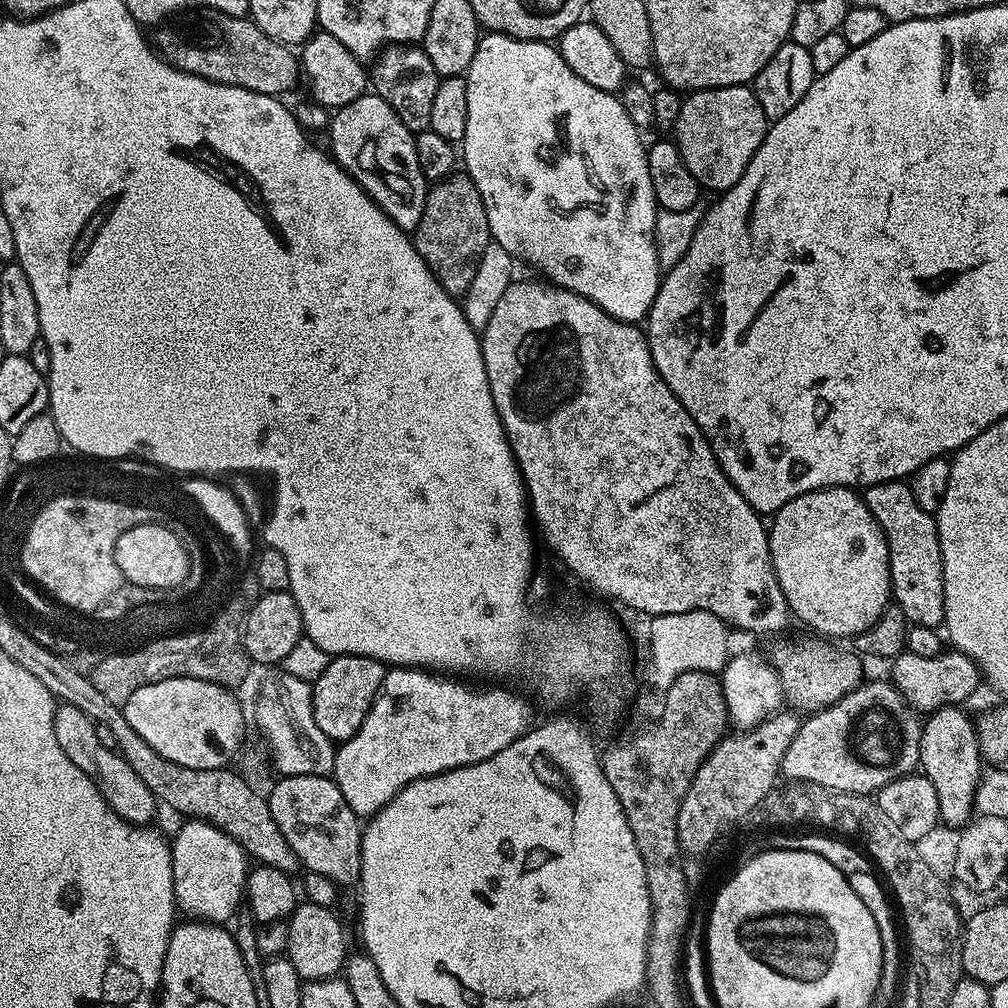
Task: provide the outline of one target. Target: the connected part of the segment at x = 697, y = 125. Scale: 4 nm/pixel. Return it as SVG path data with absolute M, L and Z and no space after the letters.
M739 84L702 88L689 91L681 99L674 143L682 154L682 162L686 162L686 170L694 174L701 189L708 191L709 188L712 194L719 194L742 178L769 127L770 122L762 106L758 106L758 98L751 87Z

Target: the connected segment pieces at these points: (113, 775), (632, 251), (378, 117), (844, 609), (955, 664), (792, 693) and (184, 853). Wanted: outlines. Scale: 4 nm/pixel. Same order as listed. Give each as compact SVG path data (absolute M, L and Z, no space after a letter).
M61 703L56 709L54 717L54 738L58 738L58 746L91 780L96 783L96 789L102 794L102 798L127 824L133 826L148 826L153 823L156 816L158 801L156 795L146 786L138 774L130 768L119 752L106 746L102 746L98 739L98 730L94 721L83 713L81 709L70 704Z
M488 32L481 35L466 79L466 134L462 141L462 164L463 167L464 164L468 167L465 168L466 174L472 179L474 186L478 186L478 194L486 206L491 239L513 258L520 259L521 256L526 263L533 264L541 272L539 275L547 278L556 287L577 292L582 298L593 300L615 320L620 320L623 324L643 321L652 308L662 279L654 238L658 205L654 198L654 182L650 182L648 150L645 141L640 141L641 129L636 128L634 122L630 122L630 114L626 114L622 102L613 93L598 90L598 86L590 86L590 82L582 82L582 78L578 78L578 74L574 74L574 70L566 66L566 62L560 56L559 47L543 40L519 40L504 32Z
M365 94L354 98L346 106L335 109L330 120L330 131L332 130L331 155L335 160L351 174L358 186L370 199L372 199L381 210L405 230L414 230L422 218L422 206L428 196L429 185L422 174L422 166L418 166L418 150L416 149L416 138L409 128L402 126L402 118L394 114L394 110L381 96Z
M820 488L817 492L807 492L790 502L786 502L771 517L768 528L768 545L770 546L770 558L774 566L774 574L778 578L778 586L788 603L788 611L793 617L796 616L804 624L809 624L816 632L821 632L824 636L855 636L869 628L877 618L884 613L884 609L889 607L892 594L892 579L890 578L890 562L888 561L888 547L884 531L878 526L874 514L866 506L863 495L859 491L851 488Z
M907 650L891 661L891 679L904 700L920 714L931 714L938 708L960 706L964 699L982 684L982 673L969 656L955 650L941 650L934 658L918 658Z
M804 640L801 644L780 644L773 650L770 660L780 676L785 701L804 714L838 702L838 698L854 690L865 679L861 657L855 651L839 652L836 648L823 648L812 640Z
M188 818L183 821L184 825L176 832L176 837L171 837L170 847L172 850L172 889L176 895L176 906L181 913L193 912L193 917L203 918L209 924L219 924L221 926L227 925L237 915L238 909L241 907L242 901L246 896L246 881L250 871L250 857L247 852L244 851L244 847L237 842L233 836L228 836L227 833L223 832L216 825L208 823L206 820L197 820L195 818Z

